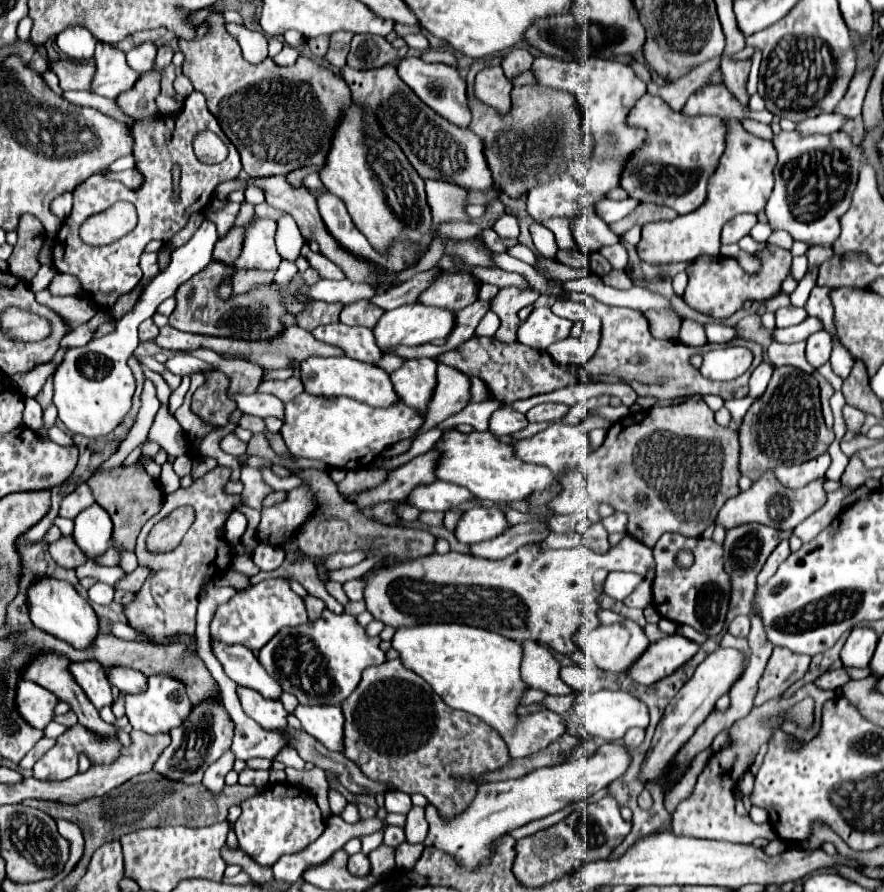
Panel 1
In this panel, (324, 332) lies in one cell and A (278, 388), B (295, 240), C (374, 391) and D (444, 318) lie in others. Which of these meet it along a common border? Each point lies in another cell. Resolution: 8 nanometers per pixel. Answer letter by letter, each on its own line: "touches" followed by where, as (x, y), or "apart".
A: apart
B: apart
C: touches (359, 360)
D: touches (376, 342)

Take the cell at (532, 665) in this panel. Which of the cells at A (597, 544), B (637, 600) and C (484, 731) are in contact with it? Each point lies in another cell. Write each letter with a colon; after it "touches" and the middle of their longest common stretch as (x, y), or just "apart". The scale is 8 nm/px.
A: apart
B: apart
C: apart

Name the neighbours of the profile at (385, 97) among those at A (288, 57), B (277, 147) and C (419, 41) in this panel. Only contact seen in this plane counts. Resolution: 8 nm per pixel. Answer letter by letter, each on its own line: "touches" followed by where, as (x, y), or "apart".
A: apart
B: touches (348, 87)
C: apart

